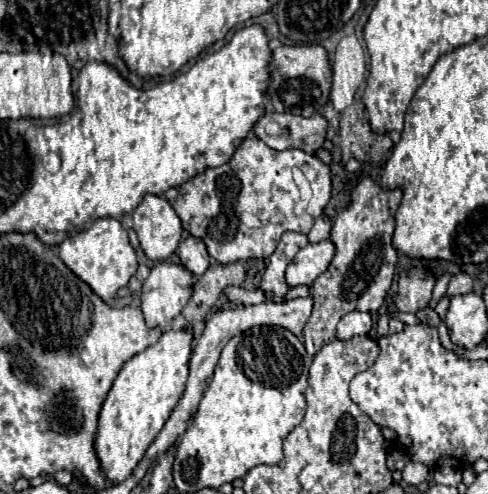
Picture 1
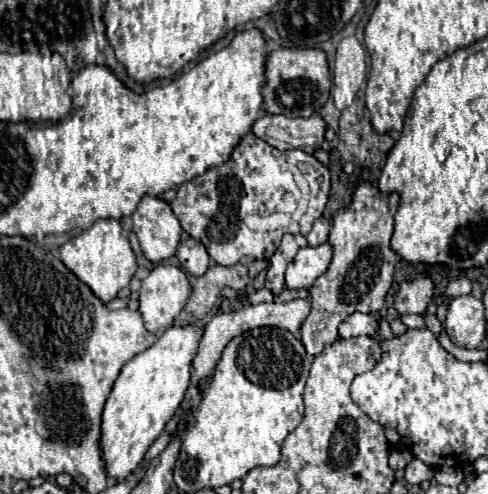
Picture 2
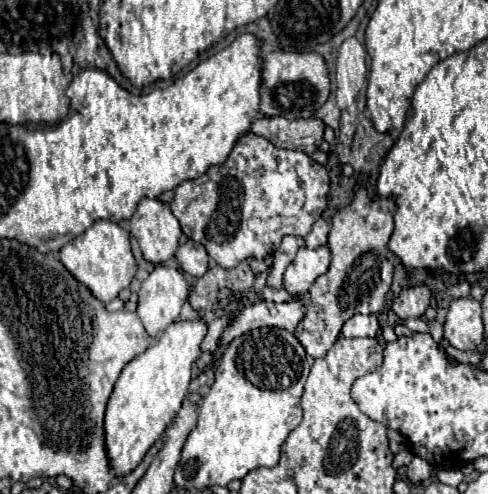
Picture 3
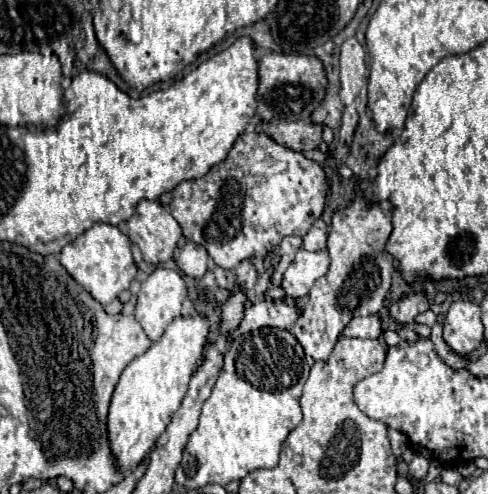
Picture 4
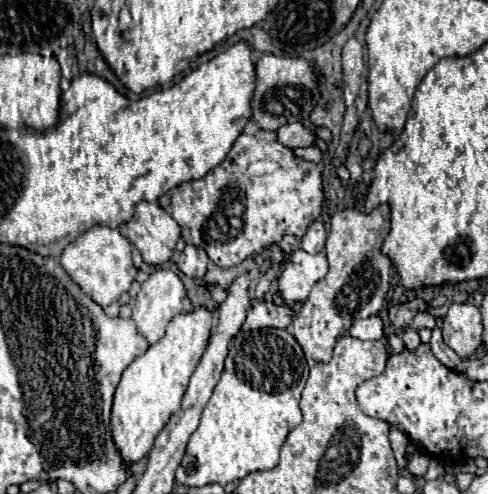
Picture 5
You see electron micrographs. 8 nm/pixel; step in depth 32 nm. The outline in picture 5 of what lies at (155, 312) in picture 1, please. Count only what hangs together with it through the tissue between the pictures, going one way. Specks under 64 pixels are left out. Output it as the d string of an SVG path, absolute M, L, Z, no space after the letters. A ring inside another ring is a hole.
M156 270L142 284L132 308L132 320L148 344L156 344L160 338L164 338L166 324L178 312L182 312L184 298L184 286L170 270Z

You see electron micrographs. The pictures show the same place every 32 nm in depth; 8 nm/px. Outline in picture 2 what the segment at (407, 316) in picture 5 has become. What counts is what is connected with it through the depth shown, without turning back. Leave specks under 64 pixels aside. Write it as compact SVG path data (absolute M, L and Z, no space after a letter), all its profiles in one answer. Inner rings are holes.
M418 276L414 282L404 282L400 286L400 292L394 300L394 308L396 312L402 314L424 314L426 312L426 304L430 304L434 294L434 284L430 282L430 278Z

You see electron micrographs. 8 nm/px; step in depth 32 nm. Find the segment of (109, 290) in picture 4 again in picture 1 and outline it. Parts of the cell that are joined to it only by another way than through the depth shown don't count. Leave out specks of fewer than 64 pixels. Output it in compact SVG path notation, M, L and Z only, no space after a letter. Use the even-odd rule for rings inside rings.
M100 218L88 230L82 230L76 236L66 238L58 246L58 256L104 302L110 302L122 286L128 286L128 280L134 276L138 268L136 254L132 254L132 246L128 242L128 232L114 218Z

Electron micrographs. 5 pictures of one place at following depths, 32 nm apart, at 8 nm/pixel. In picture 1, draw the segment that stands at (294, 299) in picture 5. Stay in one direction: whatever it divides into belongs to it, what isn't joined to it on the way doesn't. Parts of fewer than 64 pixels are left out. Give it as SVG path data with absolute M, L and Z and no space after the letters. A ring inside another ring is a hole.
M324 240L320 244L308 244L304 246L294 260L288 264L286 270L286 282L290 288L294 286L312 286L312 282L326 272L330 260L334 256L334 244L330 240Z

